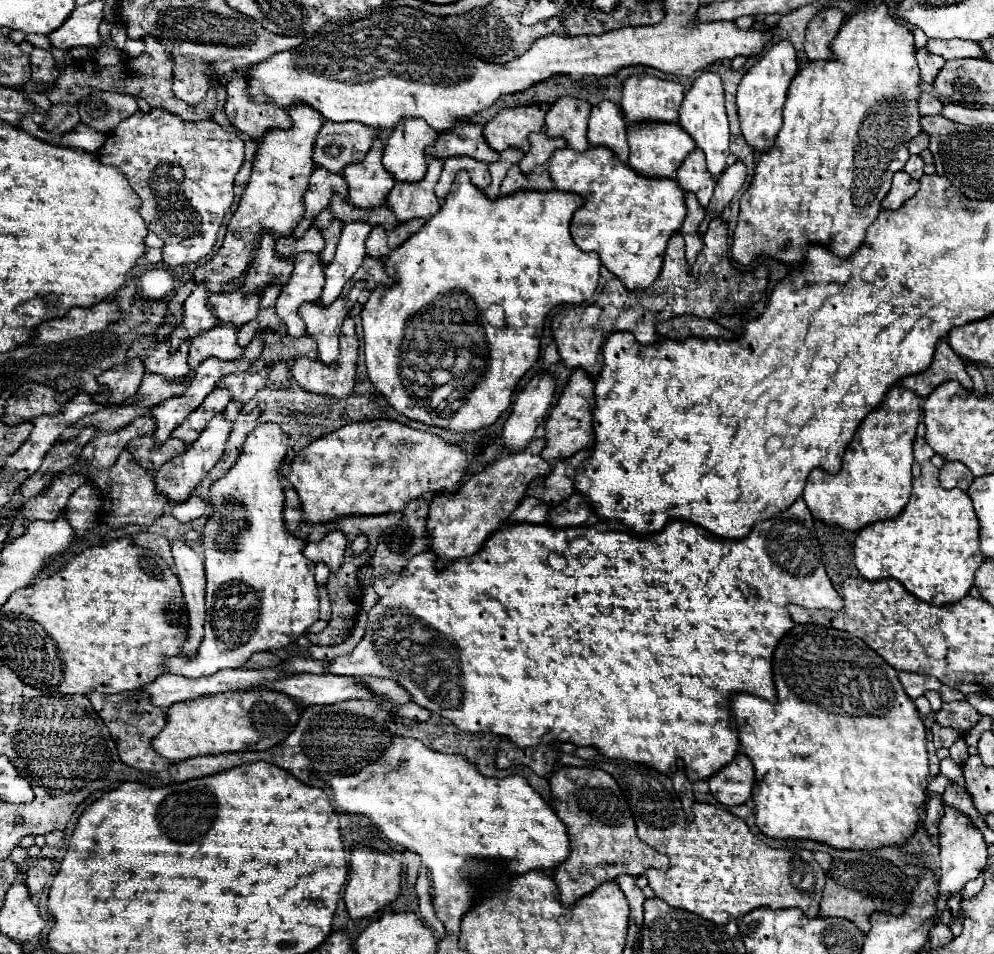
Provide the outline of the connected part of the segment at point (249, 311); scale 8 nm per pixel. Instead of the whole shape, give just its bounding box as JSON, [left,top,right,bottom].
[209,284,261,328]

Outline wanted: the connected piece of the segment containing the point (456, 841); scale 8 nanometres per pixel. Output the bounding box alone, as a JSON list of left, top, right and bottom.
[323,736,569,934]

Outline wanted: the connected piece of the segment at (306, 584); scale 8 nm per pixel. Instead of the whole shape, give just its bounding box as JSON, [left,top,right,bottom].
[163,422,319,678]

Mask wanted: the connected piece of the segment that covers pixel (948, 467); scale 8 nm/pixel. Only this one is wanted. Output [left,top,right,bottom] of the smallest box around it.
[939,462,975,490]

